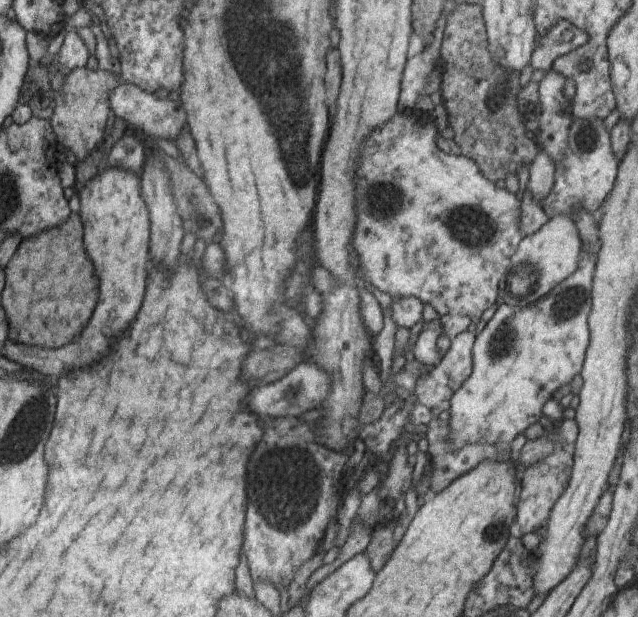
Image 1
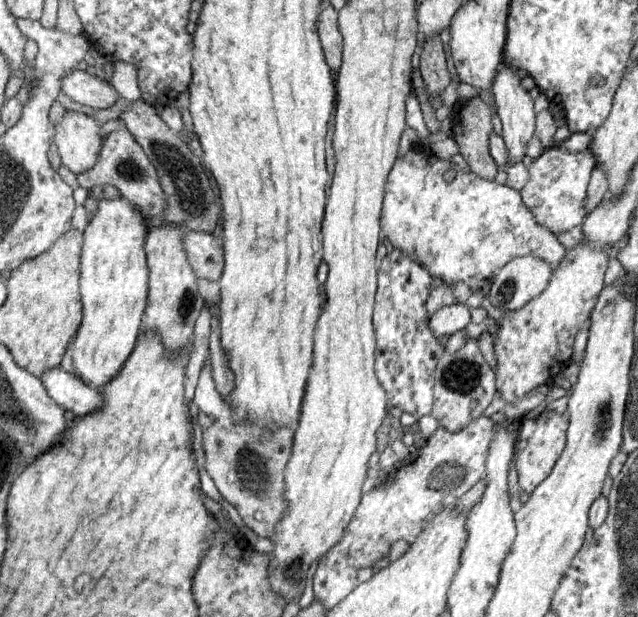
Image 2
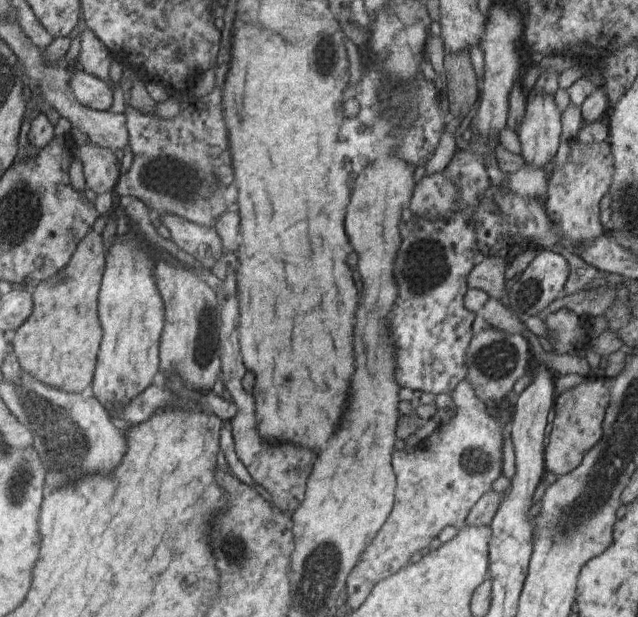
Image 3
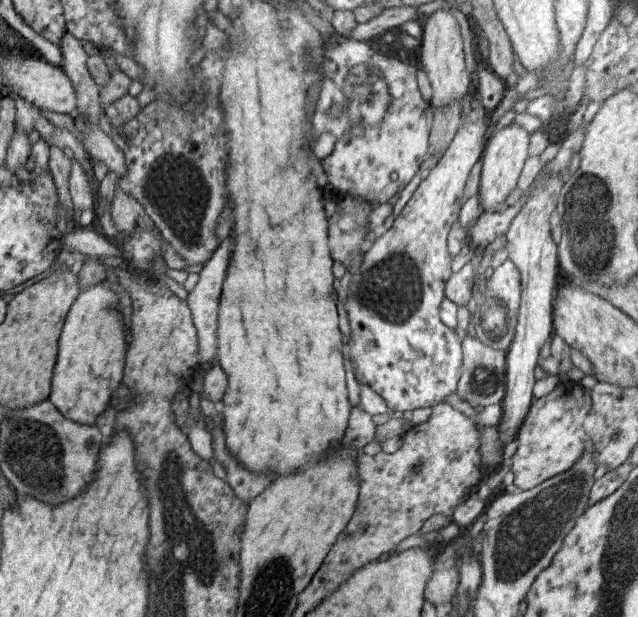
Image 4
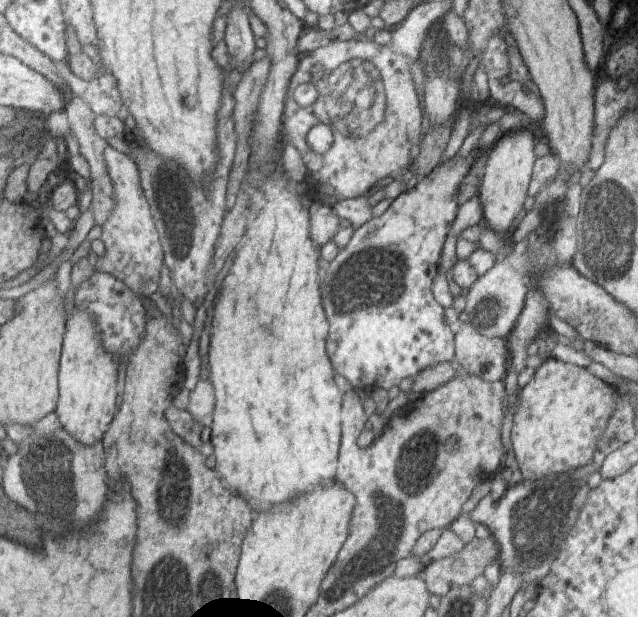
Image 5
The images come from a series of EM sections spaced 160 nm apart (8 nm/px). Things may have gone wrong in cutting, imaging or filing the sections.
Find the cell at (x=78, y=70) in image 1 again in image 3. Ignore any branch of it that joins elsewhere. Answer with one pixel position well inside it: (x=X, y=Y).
(x=101, y=170)

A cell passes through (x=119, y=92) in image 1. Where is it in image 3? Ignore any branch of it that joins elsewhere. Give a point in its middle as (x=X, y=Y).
(x=98, y=96)

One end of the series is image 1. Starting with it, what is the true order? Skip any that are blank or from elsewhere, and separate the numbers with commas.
1, 2, 3, 4, 5

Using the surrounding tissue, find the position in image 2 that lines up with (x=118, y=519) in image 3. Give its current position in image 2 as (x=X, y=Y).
(x=77, y=527)

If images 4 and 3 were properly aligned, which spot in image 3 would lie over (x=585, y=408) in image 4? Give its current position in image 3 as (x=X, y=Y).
(x=614, y=382)

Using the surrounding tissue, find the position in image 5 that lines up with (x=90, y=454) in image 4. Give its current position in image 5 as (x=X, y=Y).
(x=93, y=460)

